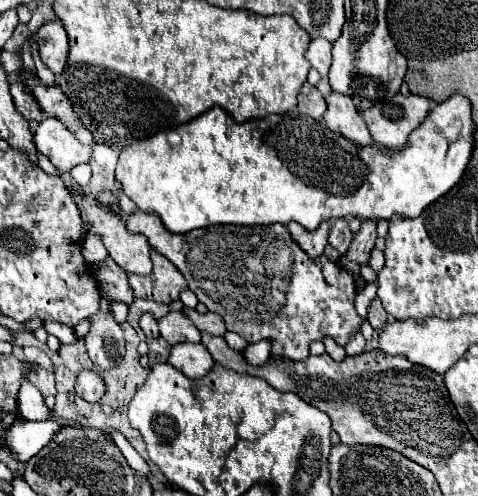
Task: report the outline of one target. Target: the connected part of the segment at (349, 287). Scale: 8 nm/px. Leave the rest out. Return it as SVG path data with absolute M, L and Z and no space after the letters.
M135 211L125 217L129 233L145 233L155 251L165 255L185 277L189 289L197 299L207 305L209 311L219 313L225 319L227 331L241 335L247 343L269 341L271 357L275 361L291 359L303 361L309 357L309 345L323 337L333 337L339 345L347 345L355 333L361 331L363 317L355 309L355 281L346 270L337 267L325 257L311 259L293 241L289 229L281 223L273 225L215 225L189 233L169 233L163 221L155 213Z

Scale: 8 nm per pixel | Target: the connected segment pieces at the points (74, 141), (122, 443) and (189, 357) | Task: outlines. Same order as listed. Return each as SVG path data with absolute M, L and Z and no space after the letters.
M45 117L39 123L35 143L57 169L65 169L67 173L75 165L91 161L91 147L83 145L59 119L53 117Z
M112 429L109 433L109 437L115 441L115 445L117 445L119 451L125 455L127 463L135 469L135 473L139 473L139 475L149 475L149 469L145 467L143 457L133 449L133 445L129 445L129 441L125 439L125 435L121 435L121 433Z
M177 343L169 353L169 363L189 379L201 379L213 365L211 353L201 343Z

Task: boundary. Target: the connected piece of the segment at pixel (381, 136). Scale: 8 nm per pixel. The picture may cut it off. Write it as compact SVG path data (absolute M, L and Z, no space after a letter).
M395 93L389 101L381 101L363 111L363 119L371 131L375 145L385 149L401 149L413 129L427 117L431 101L421 95Z

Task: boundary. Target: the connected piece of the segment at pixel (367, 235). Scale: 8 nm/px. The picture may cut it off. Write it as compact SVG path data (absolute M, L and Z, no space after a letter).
M363 221L359 233L355 235L355 239L347 251L347 259L355 261L359 265L367 263L375 241L377 241L377 221Z

